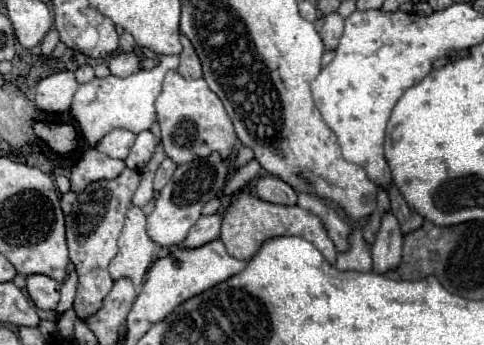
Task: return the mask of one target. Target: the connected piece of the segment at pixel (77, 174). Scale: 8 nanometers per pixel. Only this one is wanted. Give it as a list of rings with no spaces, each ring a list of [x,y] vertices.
[[[88,148],[80,154],[80,158],[72,166],[72,176],[70,176],[72,190],[82,192],[84,186],[90,182],[96,182],[102,178],[108,178],[108,180],[116,178],[124,168],[126,164],[122,160],[104,156],[96,148]]]

